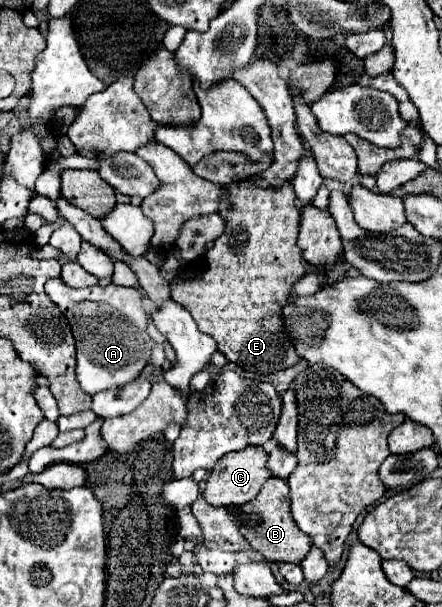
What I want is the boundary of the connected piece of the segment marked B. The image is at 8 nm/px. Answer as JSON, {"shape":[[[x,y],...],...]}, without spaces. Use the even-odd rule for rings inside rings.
{"shape":[[[275,476],[269,478],[269,480],[263,484],[261,492],[257,494],[257,498],[253,498],[253,500],[247,502],[247,504],[243,504],[241,510],[243,510],[243,514],[247,514],[247,516],[253,514],[253,518],[257,518],[257,522],[251,522],[251,524],[247,524],[247,526],[243,524],[239,530],[241,530],[241,534],[249,540],[249,544],[251,544],[257,552],[261,552],[261,554],[265,556],[267,562],[293,562],[293,564],[299,564],[299,562],[307,556],[307,552],[309,552],[309,548],[311,548],[311,540],[309,540],[307,534],[303,534],[303,532],[297,528],[295,520],[291,518],[287,480],[275,478]]]}

